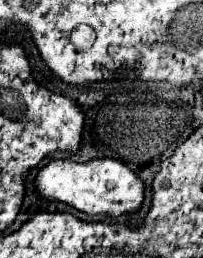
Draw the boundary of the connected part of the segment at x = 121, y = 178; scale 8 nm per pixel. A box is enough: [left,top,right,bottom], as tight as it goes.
[35,159,143,217]

